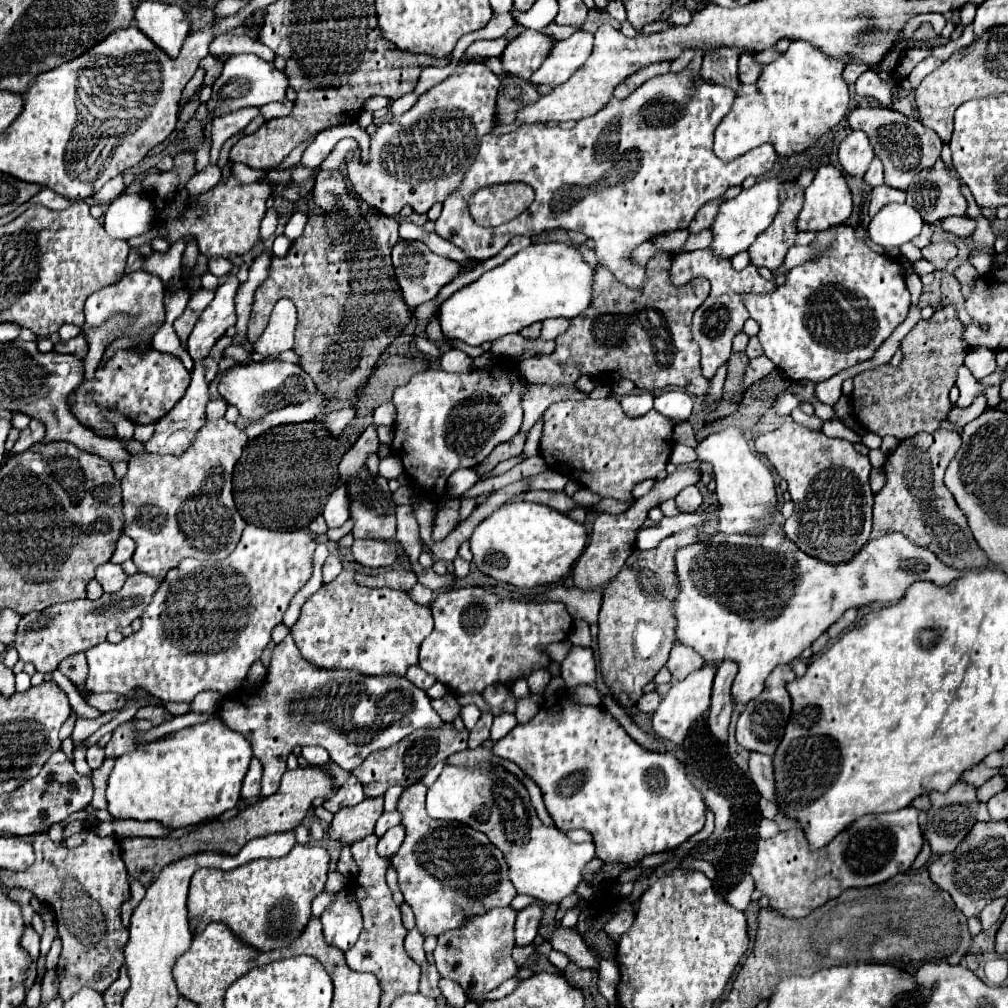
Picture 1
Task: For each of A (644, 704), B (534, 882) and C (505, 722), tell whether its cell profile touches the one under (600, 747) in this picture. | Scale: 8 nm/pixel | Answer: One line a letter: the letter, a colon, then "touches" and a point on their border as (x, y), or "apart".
A: apart
B: touches (594, 847)
C: touches (506, 734)

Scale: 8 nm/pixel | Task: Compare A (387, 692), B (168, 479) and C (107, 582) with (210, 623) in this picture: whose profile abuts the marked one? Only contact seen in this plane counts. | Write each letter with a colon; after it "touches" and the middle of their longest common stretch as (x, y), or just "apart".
A: touches (233, 691)
B: touches (208, 558)
C: apart

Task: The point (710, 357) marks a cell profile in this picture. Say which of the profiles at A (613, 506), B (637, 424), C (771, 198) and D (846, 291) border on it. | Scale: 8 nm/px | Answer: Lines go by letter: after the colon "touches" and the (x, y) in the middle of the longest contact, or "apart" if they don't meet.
A: apart
B: apart
C: touches (718, 255)
D: touches (753, 293)

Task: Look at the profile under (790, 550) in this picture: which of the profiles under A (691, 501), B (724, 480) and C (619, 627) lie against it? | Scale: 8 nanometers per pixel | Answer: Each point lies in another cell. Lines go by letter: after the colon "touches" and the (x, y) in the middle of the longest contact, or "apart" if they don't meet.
A: apart
B: touches (744, 532)
C: touches (677, 587)

